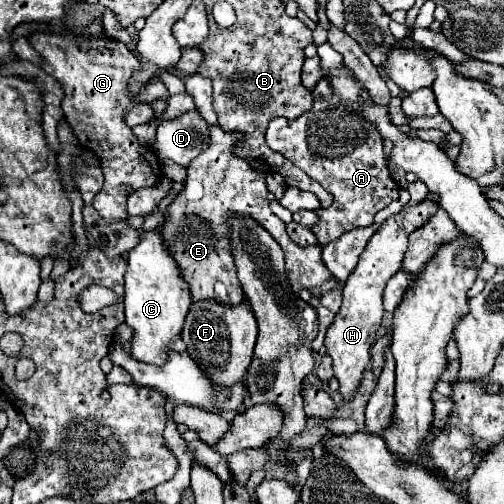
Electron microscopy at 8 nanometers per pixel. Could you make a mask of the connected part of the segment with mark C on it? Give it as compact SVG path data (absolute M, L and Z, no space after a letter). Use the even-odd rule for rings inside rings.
M160 228L146 232L140 230L140 242L128 252L128 270L124 274L124 314L126 314L126 324L134 330L134 340L132 340L132 354L134 358L142 360L142 362L150 362L150 364L162 364L166 360L168 354L168 344L172 340L176 340L182 332L184 326L184 318L188 314L190 308L190 290L188 284L182 278L182 272L176 264L176 260L172 258L172 254L166 248L166 242L160 234Z

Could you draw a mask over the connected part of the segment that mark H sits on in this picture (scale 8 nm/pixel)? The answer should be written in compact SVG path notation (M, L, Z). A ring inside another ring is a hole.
M428 192L420 204L416 204L416 206L406 204L398 214L384 220L380 224L380 228L368 240L364 252L360 254L358 266L354 268L354 272L348 276L348 280L344 284L342 306L334 318L334 322L328 326L326 340L324 340L324 346L334 362L332 364L334 376L340 382L340 394L344 398L350 398L356 394L356 388L370 362L370 348L374 346L376 332L378 332L378 326L384 316L382 290L384 290L386 282L402 268L402 258L408 248L408 236L414 230L418 230L420 226L424 226L430 220L430 216L436 214L436 210L438 210L438 196L434 192Z

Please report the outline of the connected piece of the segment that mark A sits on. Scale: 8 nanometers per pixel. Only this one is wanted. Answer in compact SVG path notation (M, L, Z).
M322 78L312 90L312 96L314 106L306 114L294 120L274 118L268 124L266 144L274 152L284 154L334 196L330 208L314 210L318 224L310 226L318 244L326 246L348 230L370 226L376 212L398 200L398 186L390 176L388 160L382 152L382 136L370 122L358 116L358 104L338 98L332 92L330 78Z

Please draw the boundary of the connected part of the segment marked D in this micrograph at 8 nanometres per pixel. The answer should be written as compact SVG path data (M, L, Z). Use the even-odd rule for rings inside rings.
M190 110L158 124L154 150L158 158L174 160L186 168L202 150L206 150L210 140L208 134L206 120L196 110Z

